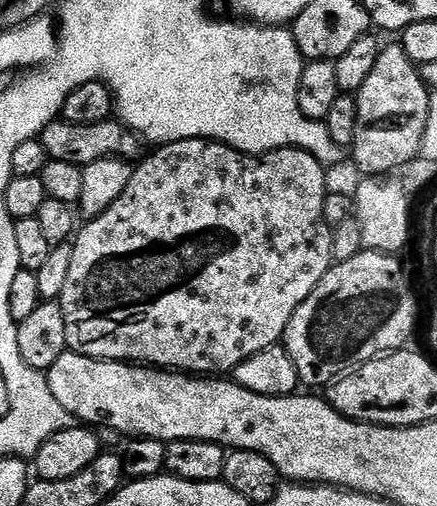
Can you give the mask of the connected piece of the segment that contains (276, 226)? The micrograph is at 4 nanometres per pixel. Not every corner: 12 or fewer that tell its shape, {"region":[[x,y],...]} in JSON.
{"region":[[158,146],[78,230],[70,352],[231,375],[332,267],[305,149]]}

